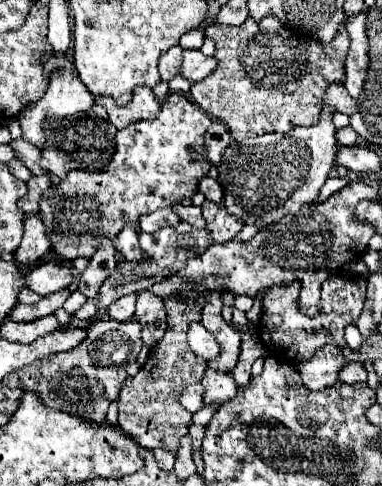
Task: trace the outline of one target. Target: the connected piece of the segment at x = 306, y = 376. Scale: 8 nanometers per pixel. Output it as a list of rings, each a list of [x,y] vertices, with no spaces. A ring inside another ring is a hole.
[[[325,346],[313,354],[311,360],[297,364],[297,372],[301,374],[301,382],[311,392],[319,392],[327,388],[329,384],[335,384],[339,380],[339,370],[345,364],[345,358],[341,350],[335,350],[335,346]]]

